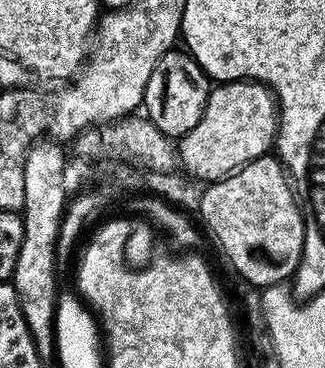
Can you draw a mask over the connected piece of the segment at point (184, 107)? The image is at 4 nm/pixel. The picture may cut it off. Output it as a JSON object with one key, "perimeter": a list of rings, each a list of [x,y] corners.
{"perimeter":[[[171,51],[162,55],[150,74],[150,83],[146,83],[143,112],[149,121],[173,139],[179,139],[202,119],[202,111],[208,102],[210,78],[202,71],[202,67],[187,51]]]}

